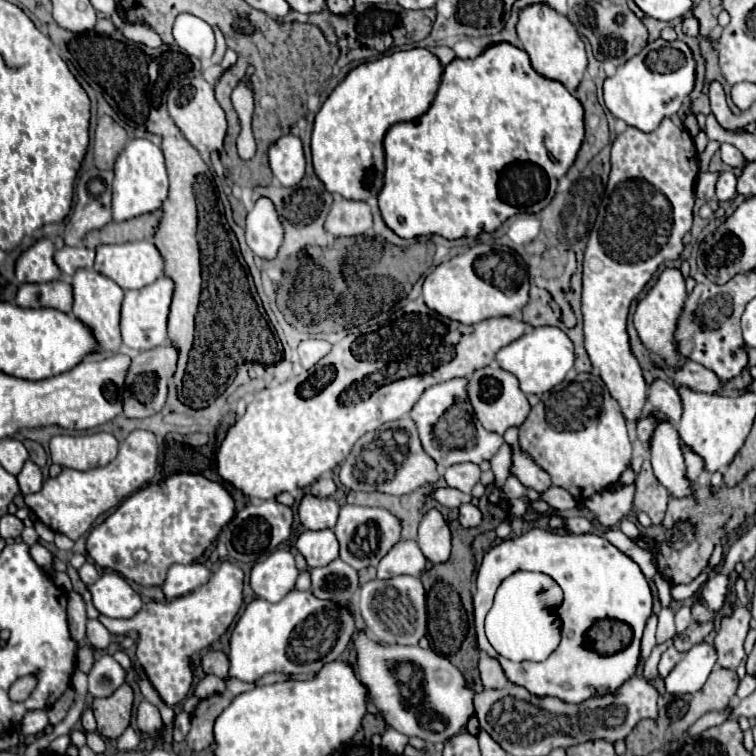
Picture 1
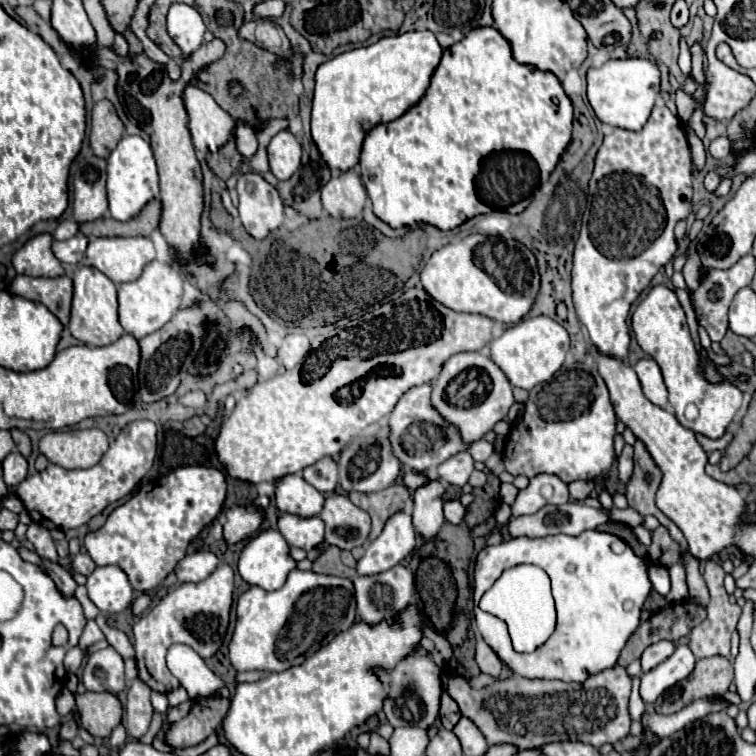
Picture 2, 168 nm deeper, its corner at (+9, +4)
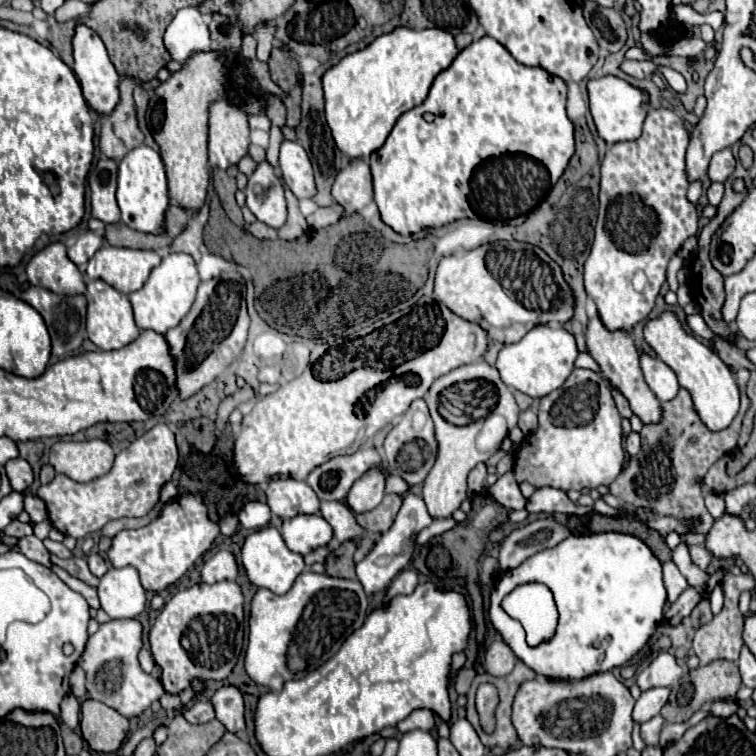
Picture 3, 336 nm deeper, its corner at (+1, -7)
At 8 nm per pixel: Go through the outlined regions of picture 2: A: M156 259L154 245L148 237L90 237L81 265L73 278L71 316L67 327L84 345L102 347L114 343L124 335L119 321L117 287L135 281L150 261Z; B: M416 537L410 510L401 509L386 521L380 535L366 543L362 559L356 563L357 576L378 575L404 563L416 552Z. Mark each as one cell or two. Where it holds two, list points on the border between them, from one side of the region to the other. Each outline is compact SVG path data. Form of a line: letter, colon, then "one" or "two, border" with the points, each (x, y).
A: two, border (81, 265), (95, 266), (116, 284)
B: one

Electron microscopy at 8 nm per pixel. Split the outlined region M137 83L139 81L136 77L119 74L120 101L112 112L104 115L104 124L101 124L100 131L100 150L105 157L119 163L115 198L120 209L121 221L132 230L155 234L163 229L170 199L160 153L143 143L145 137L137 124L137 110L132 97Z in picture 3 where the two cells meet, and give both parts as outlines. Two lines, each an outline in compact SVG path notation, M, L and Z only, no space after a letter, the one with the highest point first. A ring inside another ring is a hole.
M119 74L120 101L112 112L104 115L100 131L100 150L105 157L120 163L127 152L144 142L143 132L137 124L132 91L138 79L134 76Z
M144 143L122 157L117 170L115 195L121 213L121 221L127 228L149 234L163 229L163 220L170 203L167 176L160 153Z

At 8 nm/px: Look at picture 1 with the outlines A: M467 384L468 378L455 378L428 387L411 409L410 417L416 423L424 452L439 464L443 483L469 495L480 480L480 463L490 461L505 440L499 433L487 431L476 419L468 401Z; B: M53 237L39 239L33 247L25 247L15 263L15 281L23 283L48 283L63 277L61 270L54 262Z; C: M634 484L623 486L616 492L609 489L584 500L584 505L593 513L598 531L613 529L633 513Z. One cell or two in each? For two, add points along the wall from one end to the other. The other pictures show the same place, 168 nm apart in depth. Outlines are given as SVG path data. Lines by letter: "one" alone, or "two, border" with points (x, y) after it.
A: two, border (478, 466), (474, 462), (460, 462), (441, 469)
B: one
C: one

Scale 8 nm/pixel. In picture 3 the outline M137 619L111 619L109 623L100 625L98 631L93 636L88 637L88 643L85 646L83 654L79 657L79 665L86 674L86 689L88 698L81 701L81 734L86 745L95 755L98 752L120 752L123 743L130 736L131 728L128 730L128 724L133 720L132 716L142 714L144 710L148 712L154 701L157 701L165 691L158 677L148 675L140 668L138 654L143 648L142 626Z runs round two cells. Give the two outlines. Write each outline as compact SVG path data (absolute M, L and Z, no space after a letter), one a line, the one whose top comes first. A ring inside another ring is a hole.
M111 619L109 623L100 625L93 636L88 637L83 654L79 657L79 665L86 674L86 689L89 699L98 700L114 708L126 719L148 712L154 701L165 691L158 677L148 675L140 668L138 654L143 648L142 626L137 619Z
M85 698L81 705L79 726L86 745L95 755L99 755L98 752L118 754L130 736L131 720L98 700Z

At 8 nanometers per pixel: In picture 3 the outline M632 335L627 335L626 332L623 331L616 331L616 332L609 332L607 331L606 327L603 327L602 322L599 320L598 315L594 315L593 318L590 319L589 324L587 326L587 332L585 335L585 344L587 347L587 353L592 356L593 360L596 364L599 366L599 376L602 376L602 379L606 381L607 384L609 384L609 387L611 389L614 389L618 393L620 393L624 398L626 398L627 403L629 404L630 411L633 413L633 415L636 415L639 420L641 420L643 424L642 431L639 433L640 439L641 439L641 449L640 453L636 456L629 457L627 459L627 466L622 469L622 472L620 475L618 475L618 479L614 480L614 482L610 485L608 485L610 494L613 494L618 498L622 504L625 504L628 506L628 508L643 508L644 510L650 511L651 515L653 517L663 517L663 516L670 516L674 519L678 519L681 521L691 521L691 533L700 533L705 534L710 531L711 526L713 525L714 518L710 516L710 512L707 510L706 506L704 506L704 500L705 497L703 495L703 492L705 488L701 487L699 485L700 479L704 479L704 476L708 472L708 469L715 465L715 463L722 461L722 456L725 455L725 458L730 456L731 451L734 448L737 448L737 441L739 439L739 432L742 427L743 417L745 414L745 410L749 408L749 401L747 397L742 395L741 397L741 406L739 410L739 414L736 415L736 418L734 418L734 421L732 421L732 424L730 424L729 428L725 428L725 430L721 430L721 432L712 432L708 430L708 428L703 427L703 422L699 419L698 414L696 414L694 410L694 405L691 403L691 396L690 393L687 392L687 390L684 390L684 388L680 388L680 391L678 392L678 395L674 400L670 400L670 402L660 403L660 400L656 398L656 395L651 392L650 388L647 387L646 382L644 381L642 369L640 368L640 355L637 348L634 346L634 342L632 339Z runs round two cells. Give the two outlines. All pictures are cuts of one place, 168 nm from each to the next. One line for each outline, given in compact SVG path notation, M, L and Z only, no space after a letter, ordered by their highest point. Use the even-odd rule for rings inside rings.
M594 315L589 321L585 335L587 353L598 364L599 376L602 376L611 389L626 398L630 411L641 420L643 425L659 424L663 418L663 406L644 381L640 368L640 355L632 338L632 335L627 335L623 331L607 331L598 315Z
M680 388L674 400L662 403L662 421L659 424L643 425L642 431L639 433L641 439L640 453L627 459L627 466L622 469L618 479L608 485L610 494L616 496L628 508L643 508L650 511L653 517L670 516L681 521L691 521L691 533L708 533L714 518L710 516L710 512L704 506L703 492L705 488L699 485L699 481L704 479L710 467L722 461L718 458L722 458L724 454L726 454L725 458L730 456L731 451L737 448L745 410L749 408L749 401L744 395L741 397L741 403L739 414L736 415L730 427L721 430L721 432L712 432L703 427L703 422L699 419L694 405L691 403L690 393L684 388Z

